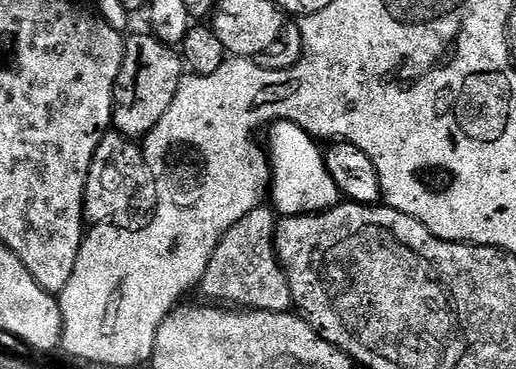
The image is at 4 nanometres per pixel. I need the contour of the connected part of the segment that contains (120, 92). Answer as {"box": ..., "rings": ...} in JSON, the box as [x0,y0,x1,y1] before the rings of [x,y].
{"box":[113,32,183,139],"rings":[[[152,32],[137,33],[124,38],[123,63],[119,67],[117,82],[113,88],[113,124],[116,132],[124,137],[143,139],[167,115],[175,91],[183,76],[183,62],[180,52],[172,45],[165,45]]]}

